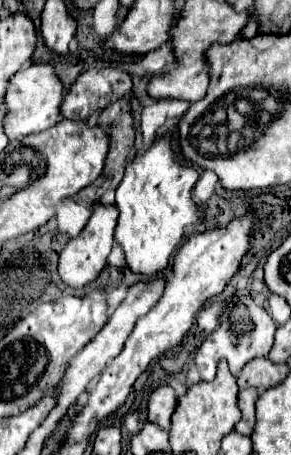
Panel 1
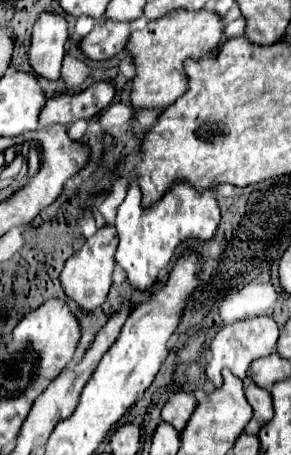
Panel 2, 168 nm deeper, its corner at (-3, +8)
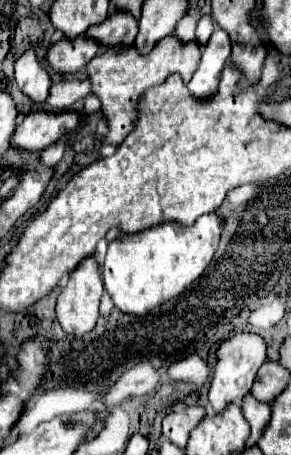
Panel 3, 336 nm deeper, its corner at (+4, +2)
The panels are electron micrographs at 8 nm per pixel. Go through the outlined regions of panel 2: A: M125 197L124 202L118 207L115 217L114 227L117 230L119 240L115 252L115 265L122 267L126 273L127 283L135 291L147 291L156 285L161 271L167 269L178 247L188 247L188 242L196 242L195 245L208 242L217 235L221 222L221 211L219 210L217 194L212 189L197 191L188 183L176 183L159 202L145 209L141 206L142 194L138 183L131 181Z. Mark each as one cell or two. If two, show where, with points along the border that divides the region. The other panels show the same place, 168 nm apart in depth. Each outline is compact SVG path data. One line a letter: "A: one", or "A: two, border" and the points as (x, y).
A: one

